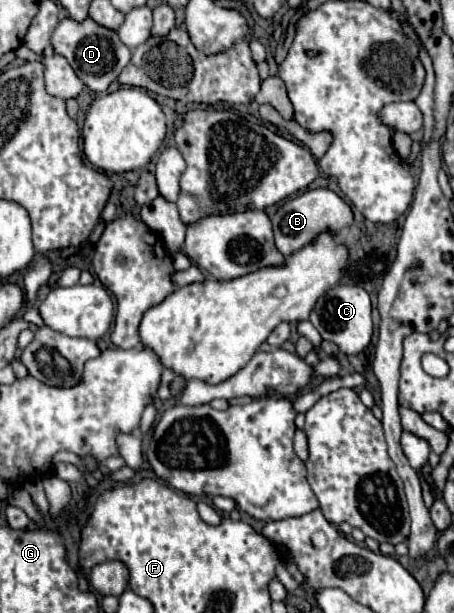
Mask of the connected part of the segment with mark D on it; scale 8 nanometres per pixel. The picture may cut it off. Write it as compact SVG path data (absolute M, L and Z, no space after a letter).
M69 17L59 21L55 33L51 35L51 45L55 53L63 55L69 61L77 77L97 93L107 91L107 87L117 79L121 69L131 59L131 51L119 41L117 33L111 29L103 29L101 25L95 25L95 21L91 21L89 17L87 21L83 21L83 25L79 25L77 21L71 21Z

